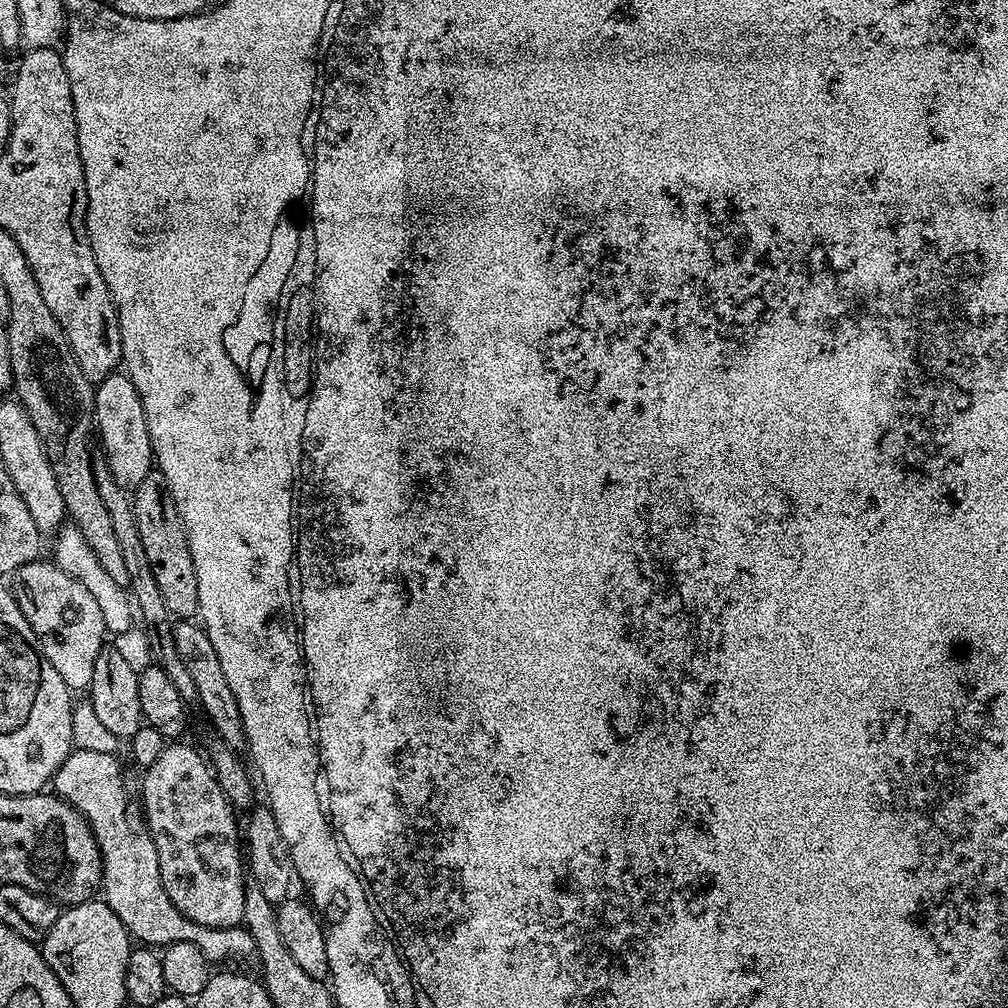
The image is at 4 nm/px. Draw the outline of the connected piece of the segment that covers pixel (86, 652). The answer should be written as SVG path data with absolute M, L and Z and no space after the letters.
M38 558L12 573L10 591L13 596L19 599L22 614L30 622L30 626L36 630L36 637L44 649L45 658L52 661L54 670L58 670L58 674L62 674L62 682L66 682L70 686L91 685L92 667L105 643L104 624L106 625L106 617L98 606L98 598L94 598L90 594L90 590L86 590L82 586L82 582L70 578L70 574L66 574L66 570L59 568L51 559L44 559Z

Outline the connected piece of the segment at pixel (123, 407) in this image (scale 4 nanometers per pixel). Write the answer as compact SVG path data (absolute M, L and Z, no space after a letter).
M117 370L107 376L101 384L95 385L96 397L94 398L94 428L98 433L98 444L104 447L102 458L108 464L110 474L114 474L114 482L118 486L135 490L138 482L146 478L146 474L154 471L154 457L152 455L152 443L150 442L150 430L146 410L142 410L142 398L138 398L138 390L132 379L123 371Z

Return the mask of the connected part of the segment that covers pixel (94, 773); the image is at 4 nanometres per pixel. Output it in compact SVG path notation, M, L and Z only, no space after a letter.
M75 749L68 753L68 757L62 762L62 766L52 777L50 784L55 795L65 800L74 810L78 810L84 815L84 820L90 826L94 838L98 842L98 850L102 858L102 878L100 887L102 889L102 899L104 903L118 914L118 918L126 926L129 937L133 941L144 946L167 946L178 942L190 942L196 944L198 950L210 962L216 960L244 960L255 953L254 938L248 933L247 928L207 928L198 926L190 922L170 902L166 890L162 886L162 874L158 870L158 850L154 850L152 836L146 830L142 830L142 820L132 809L132 804L128 801L128 784L124 781L124 768L116 761L113 754L97 754L94 750Z

